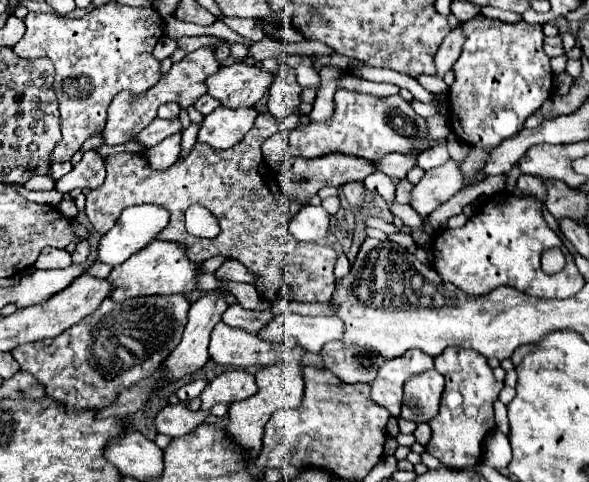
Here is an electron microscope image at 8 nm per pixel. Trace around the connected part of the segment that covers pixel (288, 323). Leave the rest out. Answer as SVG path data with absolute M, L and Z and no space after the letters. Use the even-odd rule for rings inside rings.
M279 314L267 322L259 332L259 338L279 344L285 336L293 336L297 344L307 352L321 352L321 348L343 336L343 322L333 316L299 316L299 314Z

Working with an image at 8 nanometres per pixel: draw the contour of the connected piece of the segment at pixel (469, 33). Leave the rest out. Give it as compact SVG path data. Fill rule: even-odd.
M475 16L463 24L465 44L459 60L453 64L455 82L449 88L449 118L451 128L459 140L477 148L495 148L501 140L515 136L529 114L533 114L553 92L553 70L549 56L543 52L543 28L541 24L505 24L485 16Z

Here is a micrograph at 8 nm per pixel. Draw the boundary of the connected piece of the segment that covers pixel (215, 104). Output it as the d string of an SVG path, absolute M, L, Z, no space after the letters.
M205 94L205 96L201 96L193 106L195 106L195 110L199 110L203 116L207 116L207 114L211 114L215 108L219 108L219 106L221 106L221 102L219 102L219 100L215 100L213 96Z

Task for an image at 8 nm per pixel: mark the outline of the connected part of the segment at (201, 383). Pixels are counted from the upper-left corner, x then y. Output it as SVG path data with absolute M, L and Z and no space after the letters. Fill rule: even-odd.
M197 378L197 380L193 380L193 382L179 388L175 394L181 402L193 399L201 394L201 390L207 386L207 382L209 380L205 380L205 378Z

